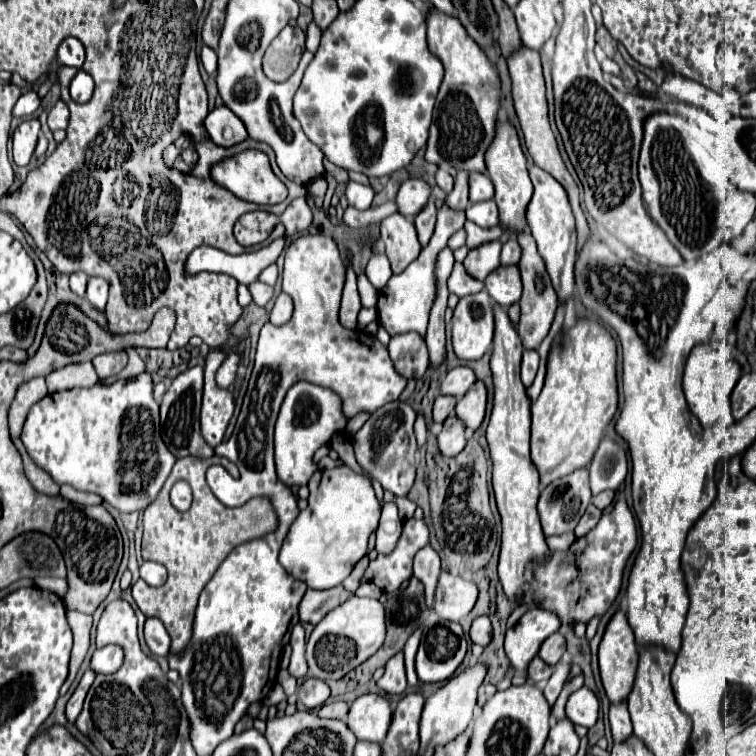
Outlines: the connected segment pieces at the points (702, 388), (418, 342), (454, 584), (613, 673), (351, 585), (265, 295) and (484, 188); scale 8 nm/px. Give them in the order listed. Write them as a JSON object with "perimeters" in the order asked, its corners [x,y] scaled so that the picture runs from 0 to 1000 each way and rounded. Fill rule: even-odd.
{"perimeters":[[[[942,450],[939,455],[921,458],[913,466],[907,487],[905,487],[902,513],[905,513],[905,524],[907,524],[913,545],[926,556],[926,561],[931,566],[944,563],[950,556],[968,553],[966,521],[968,521],[976,500],[979,500],[979,484],[971,479],[971,474],[958,452]]],[[[550,439],[519,444],[513,452],[513,466],[526,492],[532,492],[540,503],[556,500],[566,487],[563,450]]],[[[585,757],[577,775],[574,810],[587,820],[606,823],[624,807],[624,802],[630,799],[630,788],[632,778],[627,770],[616,770],[608,762]]],[[[817,807],[802,836],[799,844],[794,849],[794,862],[791,862],[791,873],[794,873],[794,894],[796,894],[796,905],[799,913],[807,923],[810,931],[820,931],[831,923],[836,907],[839,907],[839,897],[841,897],[841,881],[844,881],[844,857],[841,857],[841,847],[839,847],[839,836],[833,833],[833,825],[828,820],[825,807]]],[[[479,738],[479,741],[471,746],[471,751],[466,754],[466,759],[452,770],[452,775],[455,775],[460,783],[468,783],[468,780],[476,775],[476,762],[479,762],[479,757],[484,754],[484,746],[487,746],[487,738]]],[[[341,370],[336,376],[331,376],[328,384],[333,389],[333,399],[341,402],[341,405],[352,405],[352,399],[360,394],[360,386],[362,386],[362,381],[357,381],[357,378],[352,378],[352,376],[341,373]]],[[[624,228],[619,233],[619,249],[622,249],[622,267],[638,267],[653,259],[653,246],[648,243],[648,235],[643,230]]]]}

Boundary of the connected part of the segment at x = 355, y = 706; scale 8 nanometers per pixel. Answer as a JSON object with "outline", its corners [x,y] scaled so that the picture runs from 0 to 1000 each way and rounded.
{"outline":[[[481,918],[466,929],[458,958],[474,974],[474,979],[505,981],[513,971],[516,952],[519,934],[508,921]]]}

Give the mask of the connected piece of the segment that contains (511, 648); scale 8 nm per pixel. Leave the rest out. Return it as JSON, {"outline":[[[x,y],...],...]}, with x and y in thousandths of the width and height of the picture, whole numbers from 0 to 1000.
{"outline":[[[698,807],[683,828],[669,833],[669,868],[675,870],[677,881],[688,889],[696,889],[696,878],[712,865],[717,849],[738,836],[738,815],[730,810],[717,810],[717,807]]]}

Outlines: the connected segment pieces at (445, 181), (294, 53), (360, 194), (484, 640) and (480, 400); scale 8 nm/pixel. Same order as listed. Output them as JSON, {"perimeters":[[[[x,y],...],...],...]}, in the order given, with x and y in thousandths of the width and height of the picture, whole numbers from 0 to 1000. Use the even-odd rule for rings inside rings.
{"perimeters":[[[[579,225],[579,228],[577,228],[577,243],[579,243],[590,257],[595,257],[595,251],[598,251],[598,246],[601,246],[601,235],[598,235],[593,228]]],[[[378,34],[349,71],[349,95],[357,106],[378,106],[402,71],[402,42],[397,34]]],[[[463,238],[458,243],[458,262],[460,262],[463,272],[468,272],[474,278],[487,278],[492,270],[492,262],[495,262],[495,251],[484,243]]],[[[632,815],[632,817],[627,817],[619,841],[622,841],[622,847],[624,847],[627,852],[643,854],[643,852],[648,849],[648,841],[651,841],[651,828],[648,828],[646,815]]],[[[627,505],[627,511],[606,529],[601,545],[603,545],[603,553],[611,556],[611,561],[616,563],[616,571],[624,574],[640,556],[643,511],[638,505]]]]}

